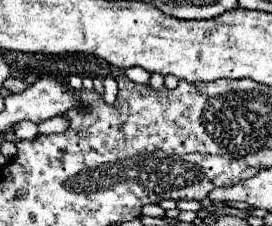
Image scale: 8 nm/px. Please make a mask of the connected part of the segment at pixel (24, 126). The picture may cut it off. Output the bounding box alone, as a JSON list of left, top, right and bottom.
[16,121,38,139]

